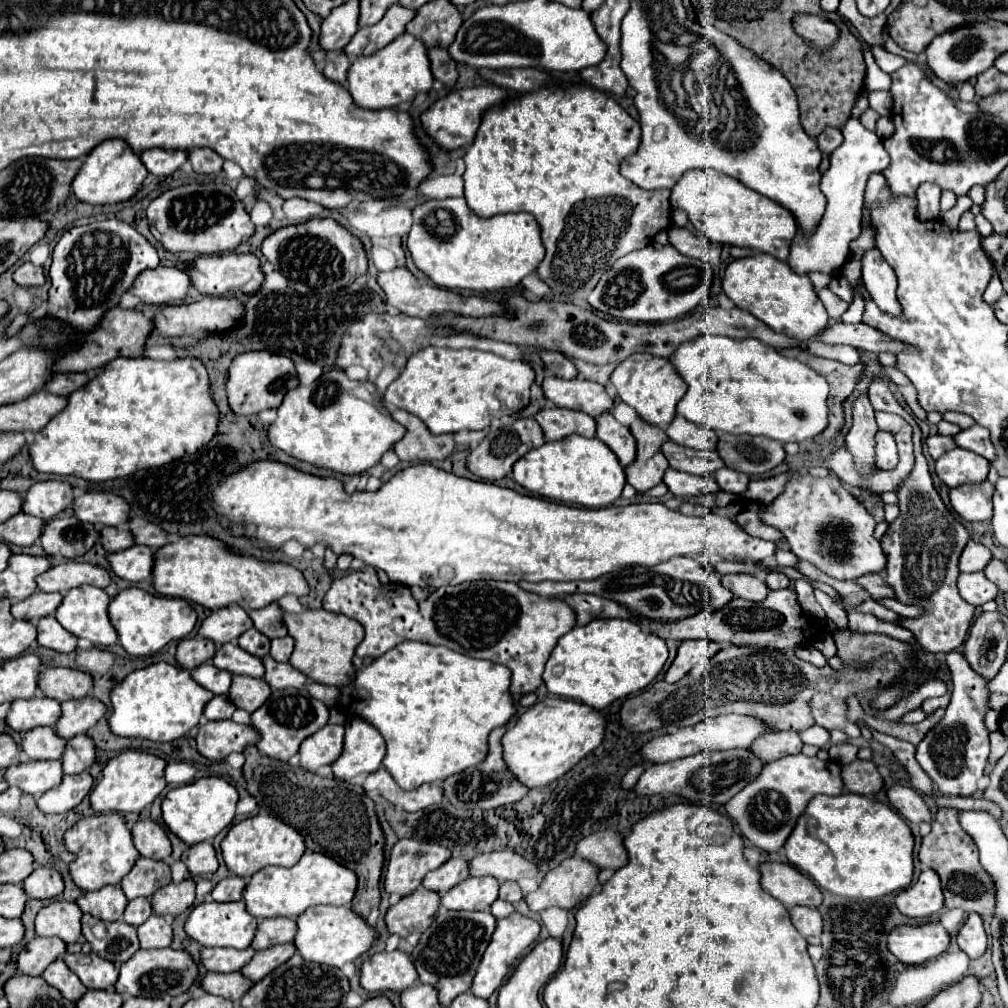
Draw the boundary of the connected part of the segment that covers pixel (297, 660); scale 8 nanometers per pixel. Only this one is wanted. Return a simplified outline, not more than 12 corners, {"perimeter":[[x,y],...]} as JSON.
{"perimeter":[[327,610],[285,614],[291,664],[349,686],[363,626]]}

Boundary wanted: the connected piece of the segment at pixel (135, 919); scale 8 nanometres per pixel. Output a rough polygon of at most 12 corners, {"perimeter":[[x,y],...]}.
{"perimeter":[[149,898],[125,908],[125,922],[141,926],[153,914]]}

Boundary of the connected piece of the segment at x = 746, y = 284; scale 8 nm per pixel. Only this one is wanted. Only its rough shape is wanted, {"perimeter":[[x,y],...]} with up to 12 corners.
{"perimeter":[[765,252],[731,262],[723,290],[799,342],[829,322],[809,276]]}

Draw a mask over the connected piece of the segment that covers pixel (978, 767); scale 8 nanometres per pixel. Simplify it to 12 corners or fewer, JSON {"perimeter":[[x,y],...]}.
{"perimeter":[[949,652],[951,702],[915,758],[941,794],[971,796],[989,758],[991,680]]}

